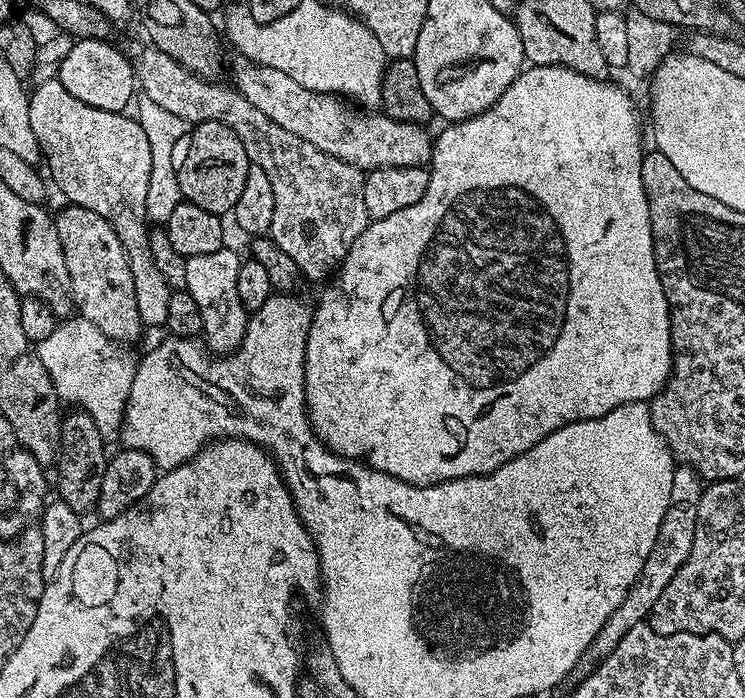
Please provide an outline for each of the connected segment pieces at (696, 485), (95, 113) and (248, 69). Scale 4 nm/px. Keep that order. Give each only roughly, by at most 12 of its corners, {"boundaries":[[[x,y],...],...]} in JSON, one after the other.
{"boundaries":[[[677,467],[654,550],[618,610],[594,638],[609,656],[645,623],[670,578],[690,558],[704,489]],[[58,78],[28,109],[51,183],[110,222],[141,323],[172,289],[150,250],[152,153],[139,119]],[[233,57],[231,83],[282,130],[361,170],[423,168],[427,127]]]}

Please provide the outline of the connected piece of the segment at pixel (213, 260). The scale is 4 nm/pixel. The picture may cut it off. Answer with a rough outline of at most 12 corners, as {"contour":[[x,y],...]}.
{"contour":[[241,253],[186,259],[212,354],[235,349],[250,314],[238,298]]}

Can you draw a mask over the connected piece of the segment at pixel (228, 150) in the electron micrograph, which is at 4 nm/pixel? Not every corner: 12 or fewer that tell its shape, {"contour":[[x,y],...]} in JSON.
{"contour":[[223,122],[174,146],[187,203],[231,213],[248,155]]}

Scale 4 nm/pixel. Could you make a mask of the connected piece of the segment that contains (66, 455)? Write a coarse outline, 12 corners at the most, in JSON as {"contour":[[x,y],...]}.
{"contour":[[94,418],[60,421],[59,499],[95,509],[110,459]]}

